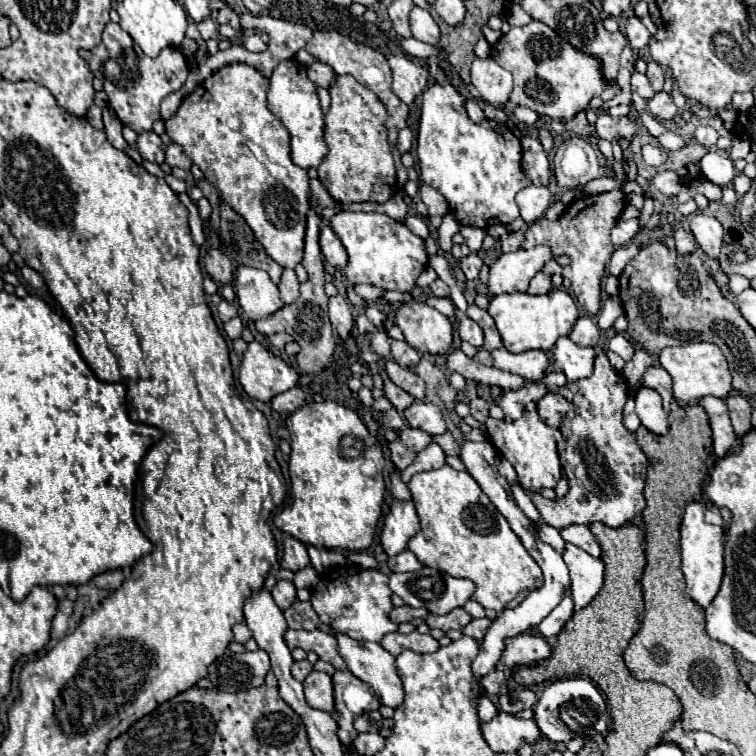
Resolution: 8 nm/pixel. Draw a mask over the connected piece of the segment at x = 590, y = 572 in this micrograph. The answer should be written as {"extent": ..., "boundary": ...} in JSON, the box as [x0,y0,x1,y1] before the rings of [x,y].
{"extent":[563,543,603,609],"boundary":[[[567,543],[563,559],[571,573],[571,591],[575,609],[581,609],[591,603],[591,599],[603,587],[603,561],[591,557],[583,549]]]}

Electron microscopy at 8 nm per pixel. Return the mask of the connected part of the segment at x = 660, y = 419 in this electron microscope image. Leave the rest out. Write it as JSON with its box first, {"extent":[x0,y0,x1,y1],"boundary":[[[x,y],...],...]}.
{"extent":[635,387,669,435],"boundary":[[[641,387],[635,393],[635,411],[641,419],[641,423],[655,435],[667,435],[669,425],[667,425],[667,411],[661,405],[661,395],[653,389]]]}

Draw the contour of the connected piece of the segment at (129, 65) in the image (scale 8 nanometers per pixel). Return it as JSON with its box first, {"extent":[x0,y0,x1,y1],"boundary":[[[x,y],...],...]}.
{"extent":[87,21,189,133],"boundary":[[[113,21],[107,23],[101,43],[95,45],[95,49],[91,49],[91,57],[87,59],[87,65],[93,77],[101,81],[109,81],[103,83],[103,91],[109,97],[109,107],[117,113],[121,123],[131,127],[135,133],[143,133],[151,129],[153,121],[159,119],[161,99],[173,91],[179,91],[189,75],[187,59],[179,49],[167,47],[161,51],[159,57],[151,59]]]}

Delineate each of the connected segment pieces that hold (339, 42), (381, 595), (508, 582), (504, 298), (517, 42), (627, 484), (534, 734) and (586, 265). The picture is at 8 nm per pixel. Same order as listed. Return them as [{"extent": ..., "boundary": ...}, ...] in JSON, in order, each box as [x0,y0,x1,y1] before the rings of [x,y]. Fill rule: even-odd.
[{"extent":[305,31,409,187],"boundary":[[[315,31],[315,37],[305,45],[305,51],[309,51],[317,61],[329,65],[337,75],[353,75],[359,83],[363,83],[367,89],[371,89],[385,105],[387,109],[387,135],[389,135],[389,145],[391,145],[391,155],[395,159],[395,169],[397,169],[397,183],[399,187],[403,187],[407,183],[407,169],[401,163],[401,153],[395,147],[397,141],[397,133],[407,127],[407,115],[409,115],[409,107],[391,91],[391,69],[383,57],[381,51],[375,51],[367,45],[357,45],[355,41],[351,41],[349,37],[339,35],[337,31]]]},{"extent":[311,565,397,641],"boundary":[[[345,565],[331,569],[321,575],[317,587],[311,595],[311,605],[319,615],[323,625],[331,625],[335,633],[349,635],[355,641],[381,641],[383,635],[397,631],[397,625],[389,619],[389,611],[393,609],[391,603],[391,589],[387,585],[389,575],[379,569],[361,569],[355,565]]]},{"extent":[407,465,543,613],"boundary":[[[443,465],[441,469],[415,473],[409,481],[409,489],[421,529],[409,539],[407,549],[427,567],[445,571],[451,577],[471,579],[477,587],[473,601],[489,611],[501,613],[503,609],[517,607],[543,583],[539,565],[467,471],[455,471]]]},{"extent":[487,289,579,353],"boundary":[[[553,289],[545,295],[529,295],[529,293],[495,295],[489,301],[487,313],[493,317],[497,331],[501,335],[503,347],[509,353],[523,353],[531,349],[549,351],[559,337],[569,335],[579,315],[573,297],[563,289]]]},{"extent":[491,21,609,119],"boundary":[[[531,21],[525,27],[511,27],[511,31],[491,47],[491,59],[513,75],[515,87],[509,101],[551,119],[573,119],[579,111],[585,111],[589,101],[599,97],[609,83],[607,77],[603,77],[603,67],[597,57],[579,53],[579,49],[563,41],[541,21]]]},{"extent":[529,353,649,529],"boundary":[[[605,353],[595,357],[595,369],[591,377],[570,384],[574,390],[573,411],[559,427],[565,437],[565,453],[561,453],[563,473],[571,487],[563,501],[543,501],[543,497],[529,495],[539,509],[543,521],[555,529],[563,529],[575,523],[601,521],[607,527],[621,527],[645,509],[643,487],[649,465],[645,453],[637,445],[633,433],[623,425],[621,411],[629,397],[625,379],[613,371]]]},{"extent":[481,711,541,753],"boundary":[[[499,711],[491,721],[481,723],[481,733],[495,753],[515,753],[523,743],[533,745],[541,737],[535,721],[527,721],[503,711]]]},{"extent":[525,189,625,315],"boundary":[[[621,189],[601,195],[589,195],[587,199],[579,197],[565,209],[565,213],[557,221],[541,217],[525,229],[525,237],[527,241],[531,239],[533,245],[549,245],[553,253],[571,257],[571,263],[561,267],[561,275],[571,281],[571,291],[575,293],[579,305],[591,315],[597,315],[601,307],[601,277],[605,273],[605,261],[609,261],[611,253],[615,251],[609,239],[609,229],[617,223],[623,207],[625,195]]]}]

